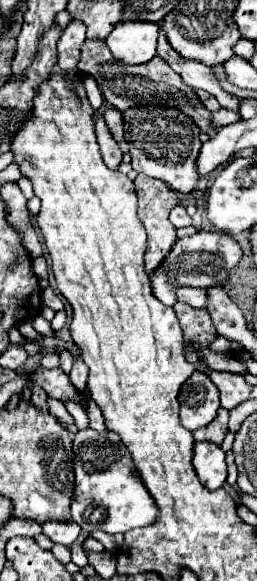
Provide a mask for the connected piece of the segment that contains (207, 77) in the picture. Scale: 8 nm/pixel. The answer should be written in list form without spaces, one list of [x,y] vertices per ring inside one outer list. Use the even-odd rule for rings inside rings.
[[[161,28],[161,36],[159,36],[159,54],[157,56],[161,56],[165,62],[169,62],[169,66],[183,78],[185,84],[207,90],[209,94],[213,94],[219,100],[219,104],[223,108],[229,108],[235,112],[239,110],[239,100],[221,88],[213,70],[209,66],[201,64],[199,60],[185,60],[179,52],[175,52],[175,48],[169,44],[163,28]]]

